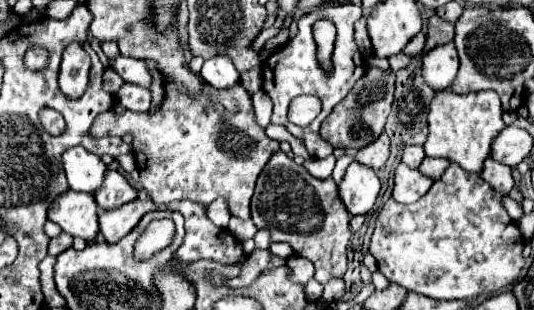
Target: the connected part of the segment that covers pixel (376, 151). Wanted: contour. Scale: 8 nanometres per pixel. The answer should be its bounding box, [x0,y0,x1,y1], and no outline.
[355,133,389,171]

